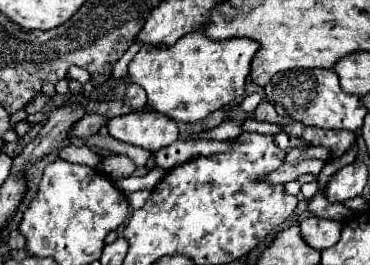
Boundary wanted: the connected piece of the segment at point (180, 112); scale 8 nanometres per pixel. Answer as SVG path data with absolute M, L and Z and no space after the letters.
M195 31L171 47L143 45L129 63L129 81L147 91L155 111L181 123L195 123L243 95L245 77L251 71L251 61L257 51L259 43L247 37L213 41L203 31Z

